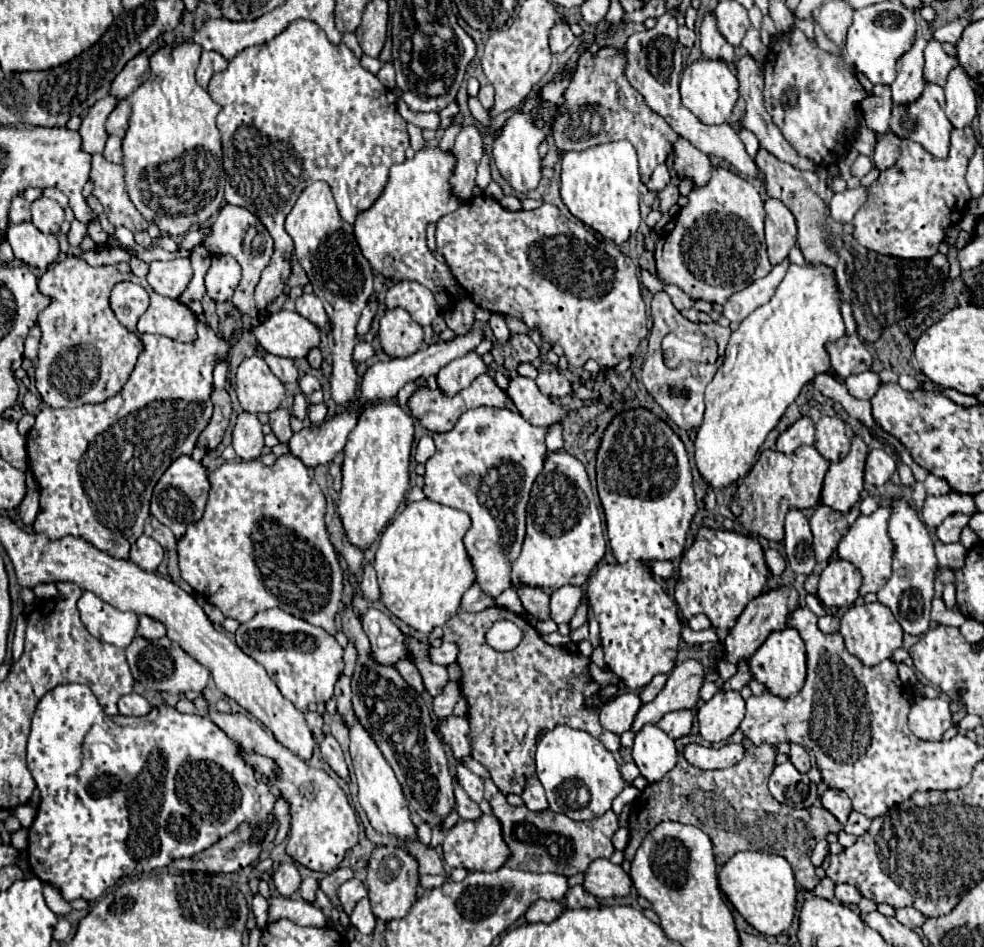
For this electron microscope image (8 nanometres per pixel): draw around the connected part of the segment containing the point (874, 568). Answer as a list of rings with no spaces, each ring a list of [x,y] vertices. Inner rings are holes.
[[[880,506],[874,514],[860,516],[838,544],[838,558],[848,560],[862,574],[860,596],[866,596],[868,592],[878,592],[892,574],[892,542],[888,538],[888,514],[890,508]]]

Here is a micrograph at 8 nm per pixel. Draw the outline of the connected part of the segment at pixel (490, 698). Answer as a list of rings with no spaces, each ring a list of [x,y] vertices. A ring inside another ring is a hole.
[[[486,608],[482,612],[476,614],[464,614],[464,612],[456,612],[444,626],[444,642],[452,642],[458,646],[458,664],[462,666],[462,696],[468,702],[468,720],[470,720],[470,738],[472,738],[472,758],[464,758],[464,764],[478,774],[482,780],[490,778],[494,780],[494,784],[502,790],[502,794],[522,794],[524,790],[524,778],[528,778],[528,774],[534,774],[534,752],[536,752],[536,742],[540,738],[540,734],[552,730],[556,724],[568,724],[572,728],[580,728],[586,730],[588,734],[592,734],[594,738],[598,738],[610,752],[618,752],[620,750],[620,736],[604,730],[598,722],[598,712],[594,710],[586,710],[584,700],[592,694],[598,692],[598,684],[592,680],[592,676],[588,674],[588,664],[590,658],[586,656],[578,656],[578,654],[570,654],[566,648],[560,646],[550,646],[546,644],[540,634],[536,632],[534,626],[530,626],[522,616],[506,610],[506,608]],[[500,618],[508,618],[512,622],[516,622],[522,632],[524,638],[522,642],[512,650],[512,652],[498,652],[494,648],[490,648],[486,644],[486,632],[488,628],[500,620]]]

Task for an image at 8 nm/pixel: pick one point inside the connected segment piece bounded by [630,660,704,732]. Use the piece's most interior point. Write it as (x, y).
(681, 689)

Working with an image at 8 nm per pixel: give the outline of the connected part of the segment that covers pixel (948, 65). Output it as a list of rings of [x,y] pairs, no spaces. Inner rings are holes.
[[[930,38],[928,46],[924,48],[924,60],[924,80],[938,86],[944,86],[948,72],[958,66],[958,60],[954,56],[948,56],[942,50],[942,44],[934,38]]]

